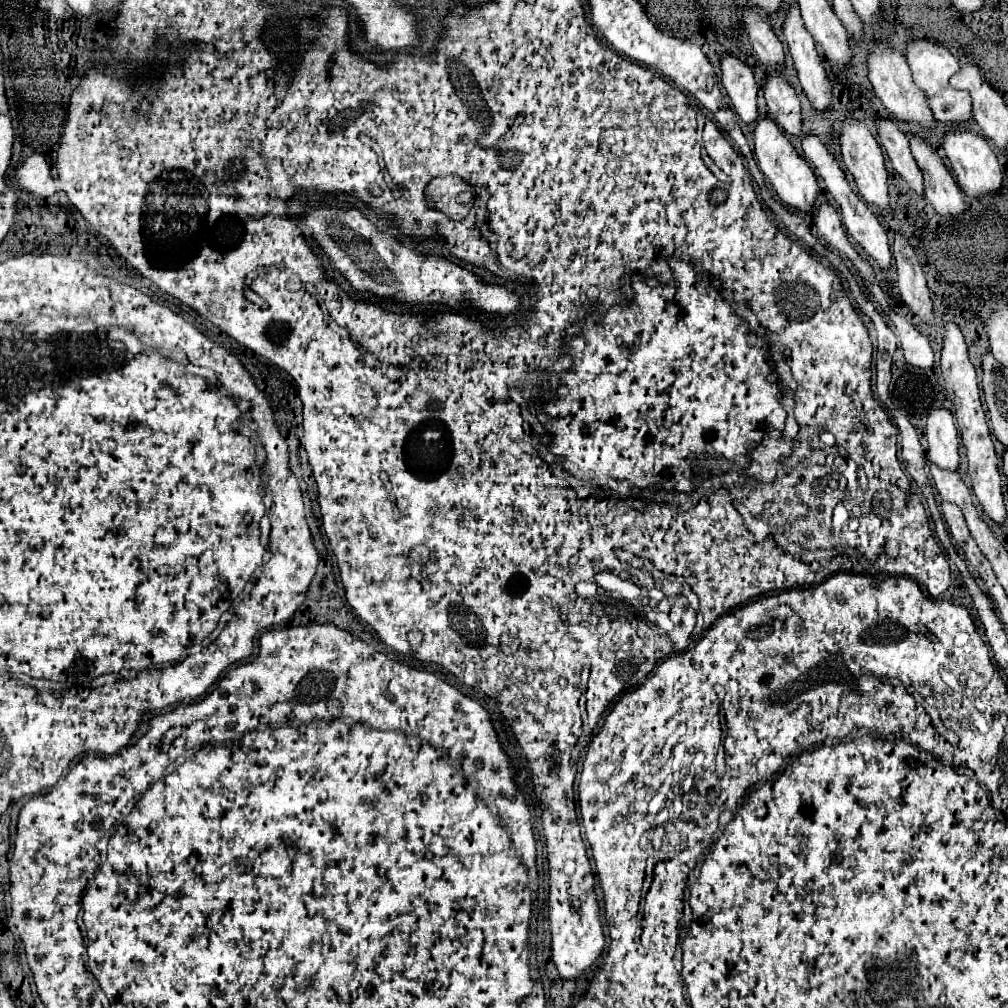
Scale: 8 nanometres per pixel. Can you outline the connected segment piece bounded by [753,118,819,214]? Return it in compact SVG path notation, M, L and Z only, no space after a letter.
M759 118L753 142L755 142L755 158L759 162L759 168L769 178L769 182L775 188L775 192L779 194L781 202L785 206L793 208L795 212L811 214L815 200L817 200L819 186L817 186L817 178L815 178L813 170L809 168L805 158L797 154L793 144L783 136L783 132L777 128L777 124L771 122L769 118Z

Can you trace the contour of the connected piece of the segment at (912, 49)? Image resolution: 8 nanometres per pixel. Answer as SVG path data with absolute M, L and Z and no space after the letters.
M917 40L917 42L907 46L907 64L909 64L911 72L913 72L915 84L929 96L929 104L931 104L933 114L935 114L937 120L949 124L951 128L961 128L971 120L973 102L971 102L969 92L955 90L949 84L949 78L955 72L959 72L959 60L949 50L945 50L939 44L927 42L927 40Z

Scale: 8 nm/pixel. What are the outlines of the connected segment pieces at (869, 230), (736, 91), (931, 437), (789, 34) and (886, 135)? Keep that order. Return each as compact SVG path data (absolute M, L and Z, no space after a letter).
M805 136L805 138L803 138L803 154L805 154L805 158L809 158L809 160L815 164L817 172L823 176L825 186L827 186L827 192L829 192L829 196L835 200L835 204L839 206L841 216L843 216L843 224L845 224L849 236L853 238L853 242L855 242L873 262L877 262L883 270L891 270L893 254L891 254L891 248L889 248L887 232L885 232L885 228L879 224L877 216L871 212L869 204L863 202L863 200L851 190L851 186L847 184L845 174L843 174L843 170L839 168L835 156L825 150L825 146L821 144L821 140L819 140L817 136Z
M727 56L721 60L721 82L733 102L735 112L745 124L757 122L757 84L753 70L741 60Z
M947 408L933 410L927 420L929 460L935 466L957 472L959 468L959 432L955 420Z
M797 4L791 6L791 12L787 14L785 24L783 24L783 32L787 38L789 50L793 54L795 68L799 72L799 82L801 82L809 102L813 104L815 110L827 112L833 104L831 80L829 80L829 76L821 64L821 58L815 50L811 34L803 26Z
M877 120L877 128L879 128L881 146L889 154L893 168L905 178L905 182L919 196L923 196L923 192L925 192L923 172L921 172L917 160L913 160L913 154L909 148L909 138L891 120Z

